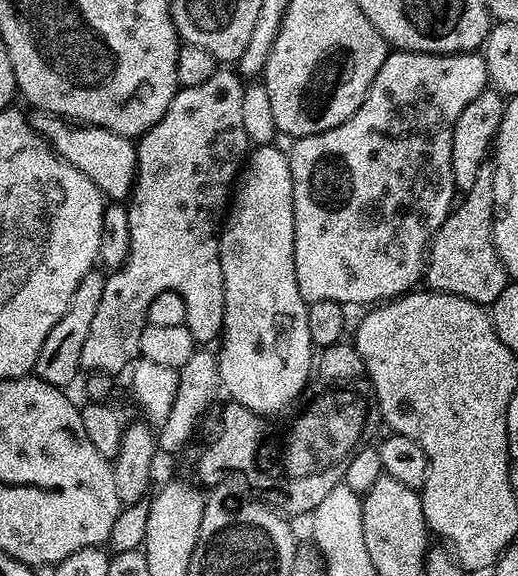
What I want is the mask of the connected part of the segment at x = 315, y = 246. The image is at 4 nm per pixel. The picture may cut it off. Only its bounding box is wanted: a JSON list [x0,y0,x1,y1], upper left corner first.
[288,50,489,305]

